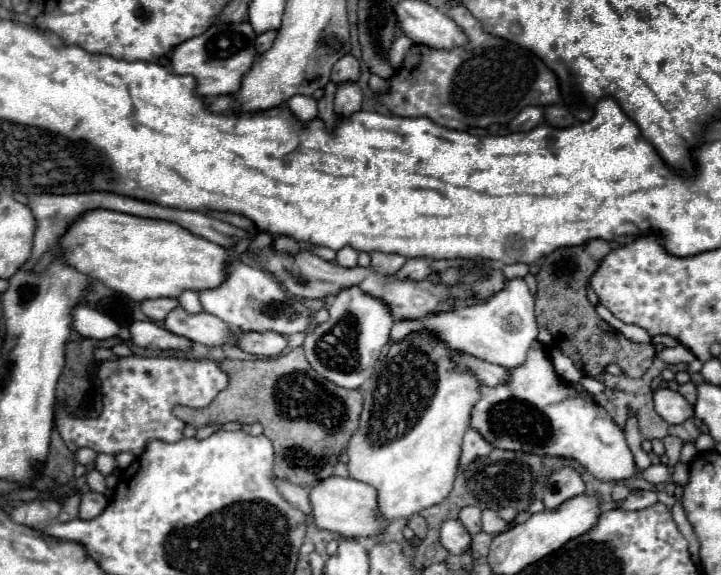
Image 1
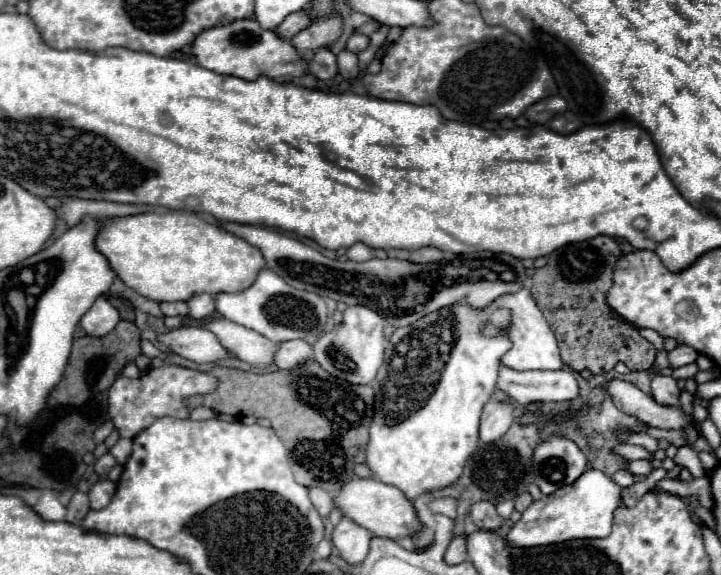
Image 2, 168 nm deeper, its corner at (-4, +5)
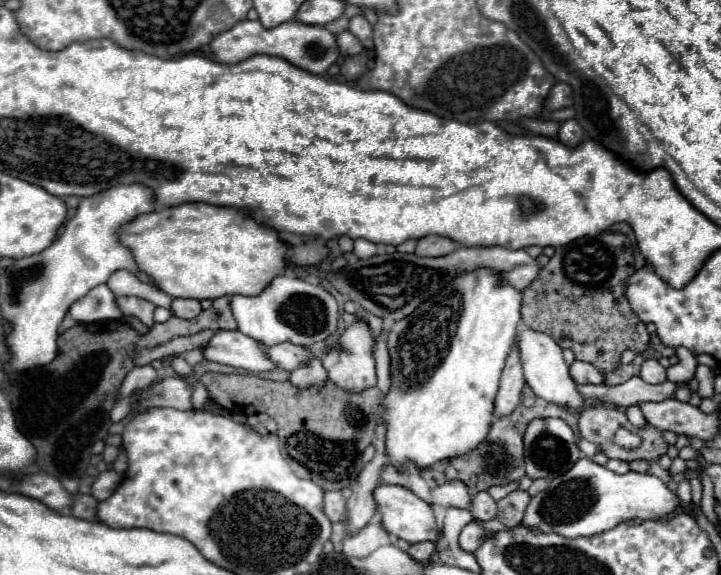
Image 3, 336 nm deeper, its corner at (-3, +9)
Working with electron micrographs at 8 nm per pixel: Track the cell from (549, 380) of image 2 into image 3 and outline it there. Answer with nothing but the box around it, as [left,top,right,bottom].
[579,376,677,406]

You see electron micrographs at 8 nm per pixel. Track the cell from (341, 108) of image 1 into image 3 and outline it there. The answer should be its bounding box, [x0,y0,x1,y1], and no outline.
[337,30,363,56]

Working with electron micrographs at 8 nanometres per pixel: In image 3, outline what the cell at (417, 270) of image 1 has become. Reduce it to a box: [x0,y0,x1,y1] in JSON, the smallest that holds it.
[415,236,457,256]

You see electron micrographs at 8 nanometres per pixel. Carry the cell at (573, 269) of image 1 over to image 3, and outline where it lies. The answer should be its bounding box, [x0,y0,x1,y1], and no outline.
[523,232,649,374]

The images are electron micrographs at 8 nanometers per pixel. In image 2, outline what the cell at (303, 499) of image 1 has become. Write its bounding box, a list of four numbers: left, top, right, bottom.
[308,488,334,516]

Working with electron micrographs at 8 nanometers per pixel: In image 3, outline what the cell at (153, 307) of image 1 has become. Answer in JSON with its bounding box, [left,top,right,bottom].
[173,298,201,320]

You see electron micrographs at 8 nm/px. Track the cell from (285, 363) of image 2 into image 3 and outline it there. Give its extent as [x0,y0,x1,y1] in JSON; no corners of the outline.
[291,358,327,388]

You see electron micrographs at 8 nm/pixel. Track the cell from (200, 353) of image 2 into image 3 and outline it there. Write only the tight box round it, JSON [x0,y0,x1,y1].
[203,330,277,372]

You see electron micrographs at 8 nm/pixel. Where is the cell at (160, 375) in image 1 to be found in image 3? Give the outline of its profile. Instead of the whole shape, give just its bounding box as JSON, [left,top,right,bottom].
[139,378,191,410]

